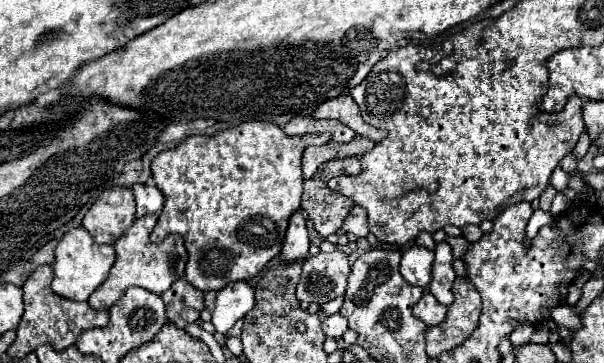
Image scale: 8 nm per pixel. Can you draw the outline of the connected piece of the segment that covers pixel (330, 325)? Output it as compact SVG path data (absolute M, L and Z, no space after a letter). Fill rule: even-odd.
M332 314L322 320L322 328L324 328L326 336L342 338L342 334L348 330L348 320L344 320L344 316L340 316L340 314Z

